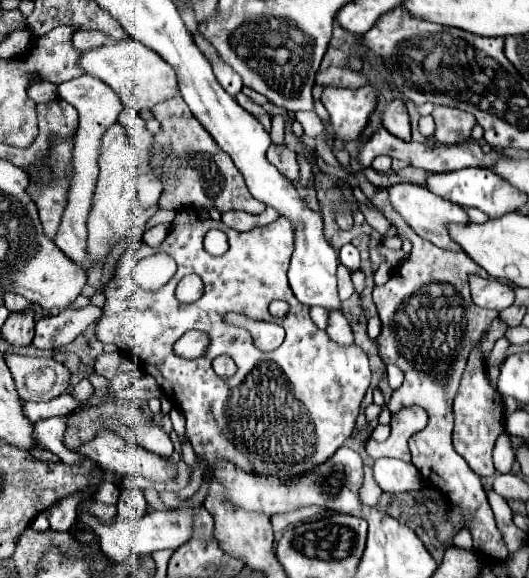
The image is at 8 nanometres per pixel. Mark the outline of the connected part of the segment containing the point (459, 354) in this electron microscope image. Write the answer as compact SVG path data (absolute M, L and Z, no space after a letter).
M377 189L371 203L391 221L391 225L399 227L399 235L409 239L413 245L411 257L395 269L395 275L385 285L373 289L373 303L383 325L381 335L377 337L379 357L387 365L397 365L405 375L403 385L393 391L385 407L395 413L407 405L419 405L429 413L429 425L415 433L409 443L413 465L425 479L437 477L441 481L431 485L437 485L449 503L461 509L463 529L471 531L473 549L489 559L507 559L509 551L497 529L481 479L451 443L453 399L459 389L467 357L497 317L495 313L485 313L485 309L473 305L469 293L469 275L487 277L487 273L467 253L451 253L435 247L427 239L421 239L403 221L403 217L391 209L385 189Z

